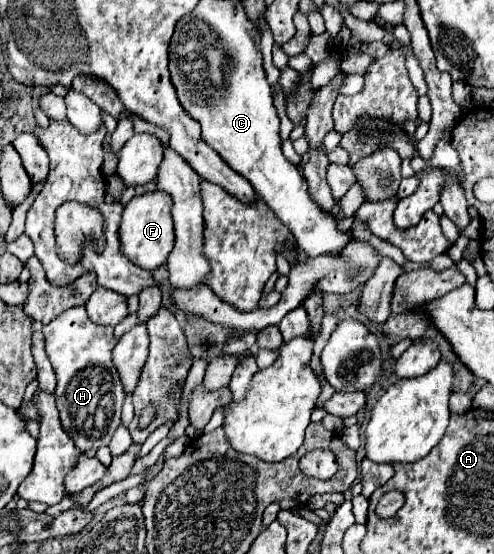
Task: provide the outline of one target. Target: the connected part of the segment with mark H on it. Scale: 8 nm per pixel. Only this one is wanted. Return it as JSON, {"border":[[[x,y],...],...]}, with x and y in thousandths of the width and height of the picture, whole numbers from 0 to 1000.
{"border":[[[148,552],[87,588],[87,603],[95,643],[115,675],[111,715],[128,773],[156,773],[148,794],[164,816],[217,805],[233,776],[245,769],[245,733],[253,722],[245,682],[225,653],[225,632],[237,621],[229,592],[188,585],[172,552]]]}

